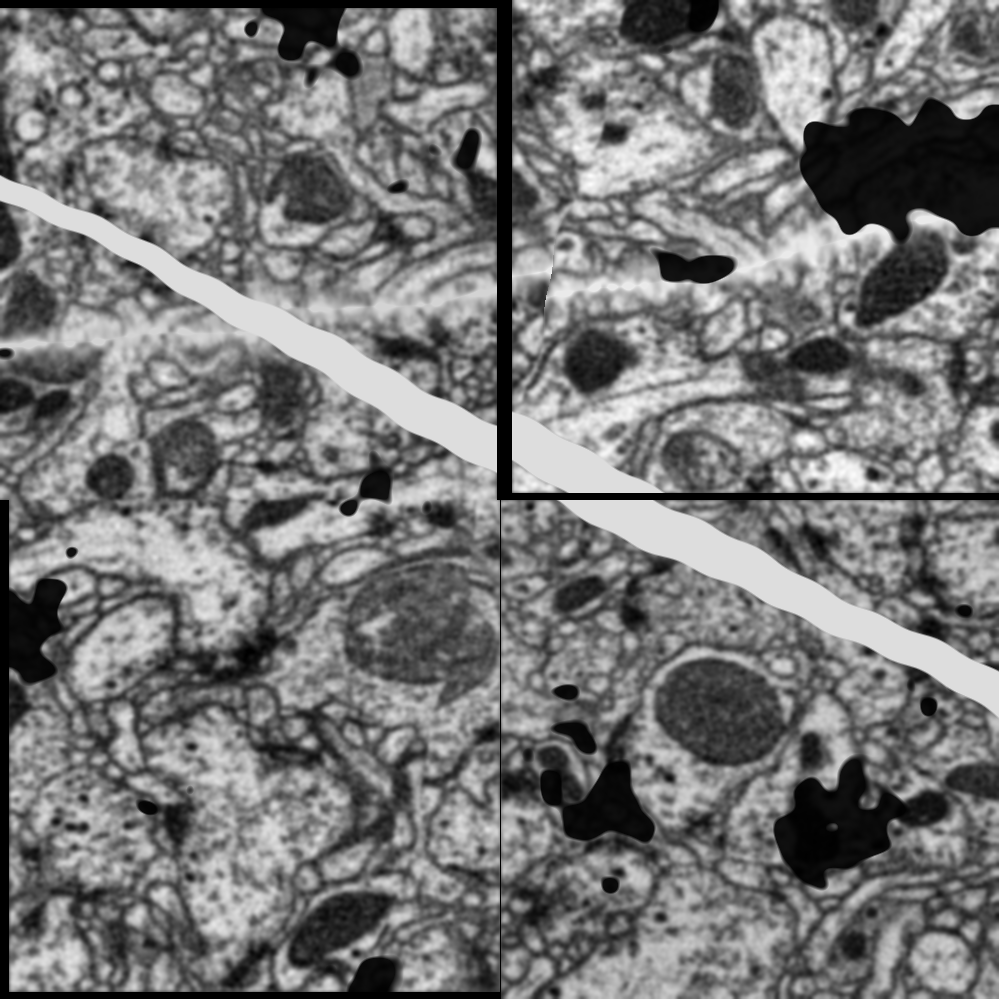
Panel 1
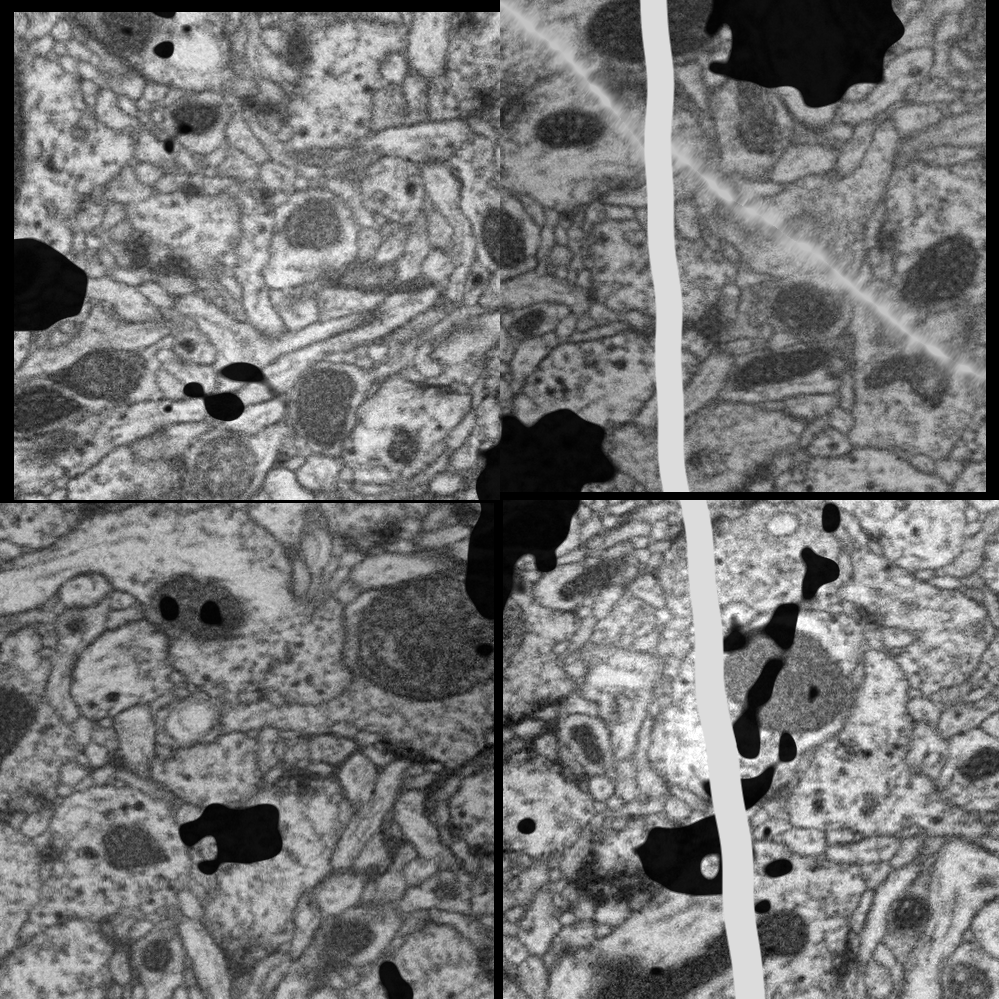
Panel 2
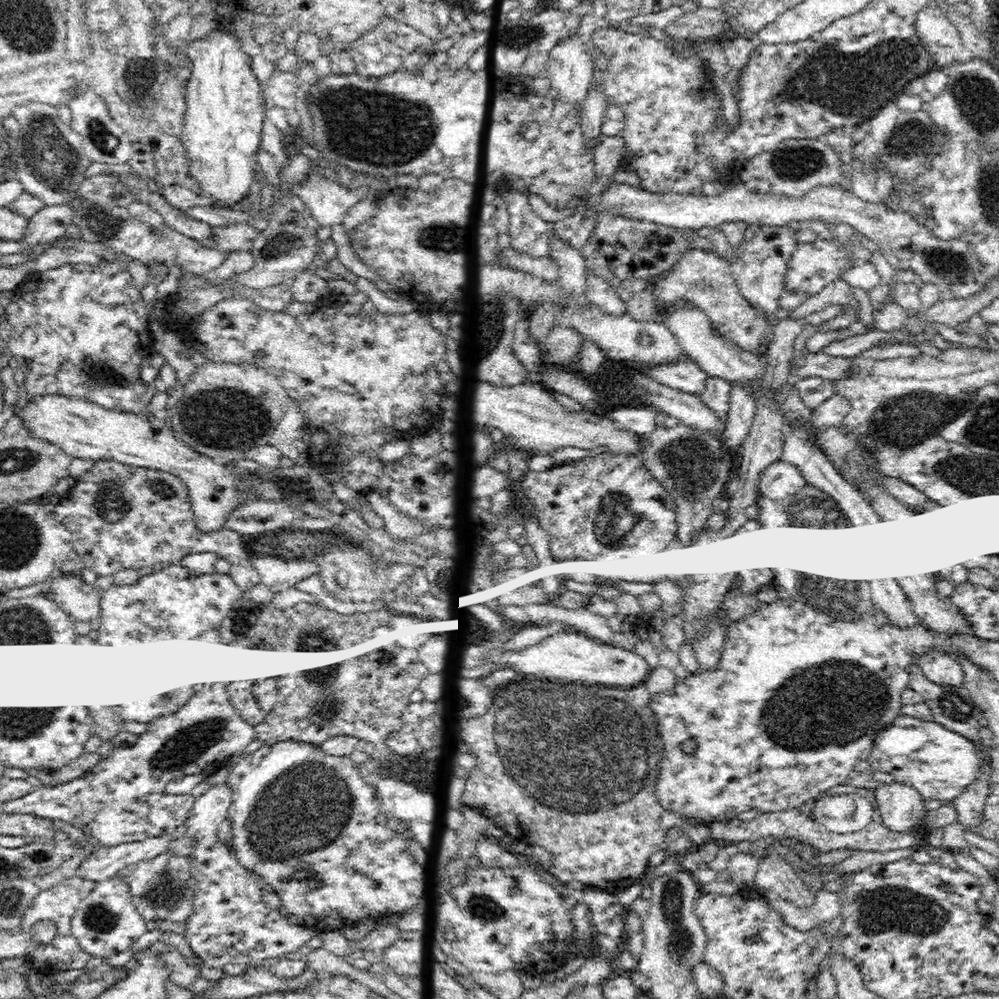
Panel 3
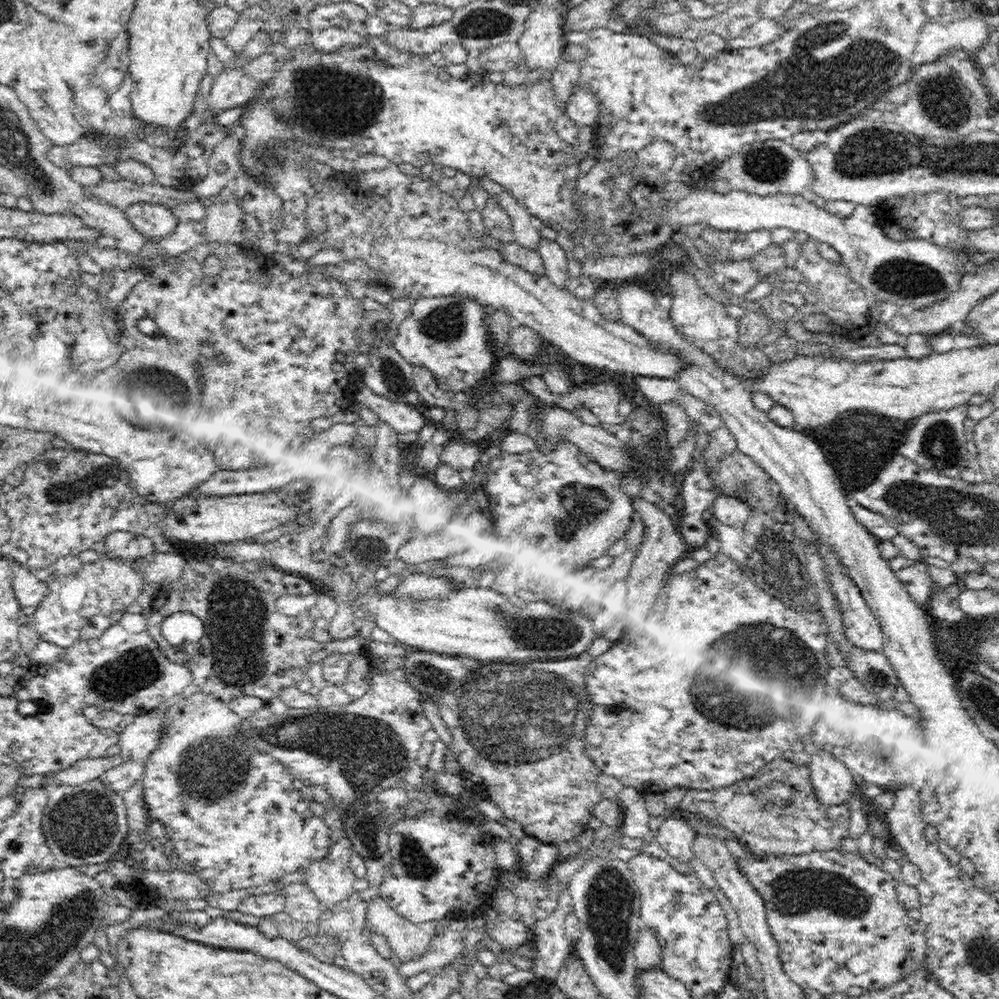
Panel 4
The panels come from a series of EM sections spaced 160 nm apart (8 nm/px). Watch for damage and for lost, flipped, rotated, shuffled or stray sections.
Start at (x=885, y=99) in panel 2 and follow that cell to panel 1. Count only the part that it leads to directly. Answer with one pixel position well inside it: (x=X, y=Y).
(x=927, y=7)

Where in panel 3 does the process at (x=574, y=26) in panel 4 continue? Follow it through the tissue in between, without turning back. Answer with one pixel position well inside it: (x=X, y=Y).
(x=623, y=2)

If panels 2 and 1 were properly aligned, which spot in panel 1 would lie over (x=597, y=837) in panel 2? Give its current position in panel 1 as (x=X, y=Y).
(x=570, y=859)

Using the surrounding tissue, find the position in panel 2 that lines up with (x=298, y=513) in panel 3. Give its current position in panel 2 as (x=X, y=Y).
(x=750, y=397)

